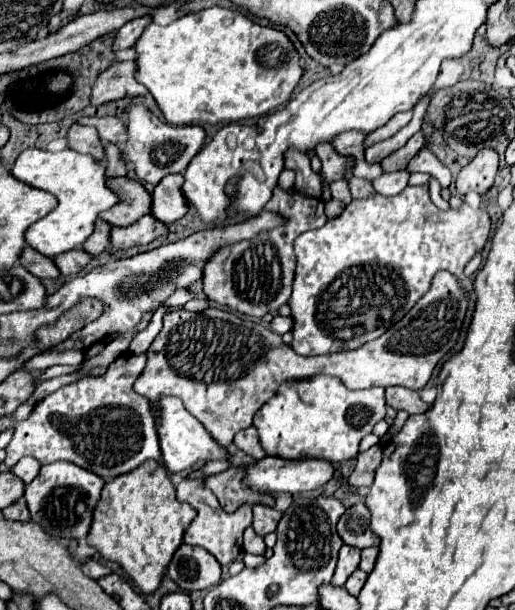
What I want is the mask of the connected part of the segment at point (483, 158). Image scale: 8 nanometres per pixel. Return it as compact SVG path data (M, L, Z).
M480 149L480 153L462 167L456 179L456 191L466 195L468 191L486 193L494 185L498 173L498 153L494 149Z

